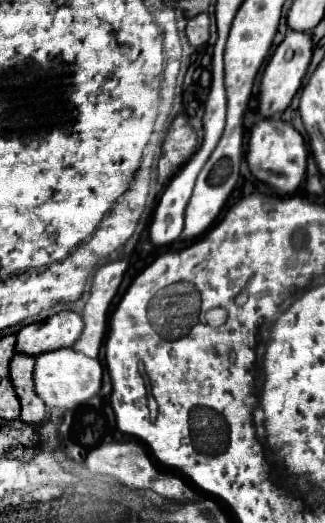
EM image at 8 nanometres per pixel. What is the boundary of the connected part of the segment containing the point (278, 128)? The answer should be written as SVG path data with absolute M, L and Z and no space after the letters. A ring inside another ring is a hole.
M262 117L252 127L246 161L248 161L248 167L250 167L252 175L258 181L264 181L270 187L276 187L280 193L288 195L304 179L306 159L308 159L306 143L304 143L302 135L292 127L292 123L288 123L288 121L280 119L280 117Z

